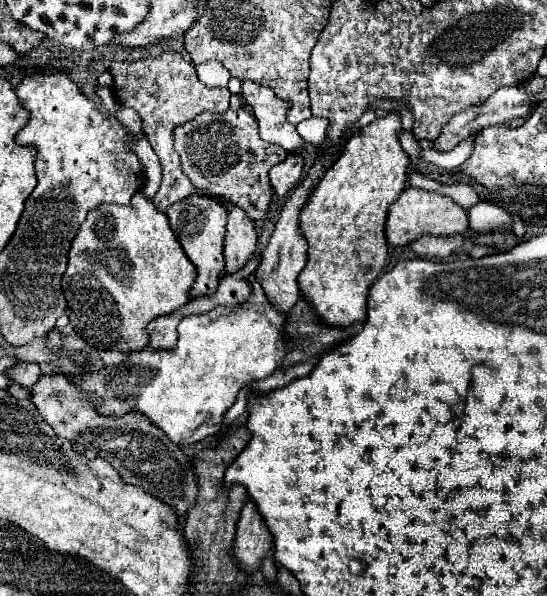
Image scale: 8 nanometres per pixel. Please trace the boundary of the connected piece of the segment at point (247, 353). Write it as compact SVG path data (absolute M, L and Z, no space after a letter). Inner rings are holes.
M250 275L248 283L252 287L252 295L246 303L238 307L216 307L202 315L184 317L178 325L178 347L174 351L136 351L118 367L114 365L112 369L106 367L98 373L72 375L72 381L86 393L102 397L102 405L98 407L102 415L120 417L128 411L140 411L180 447L198 443L208 435L216 435L222 429L222 415L232 407L238 391L246 383L272 375L278 369L280 357L284 357L280 329L284 329L284 317L288 317L288 313L280 313L272 307L256 275Z

